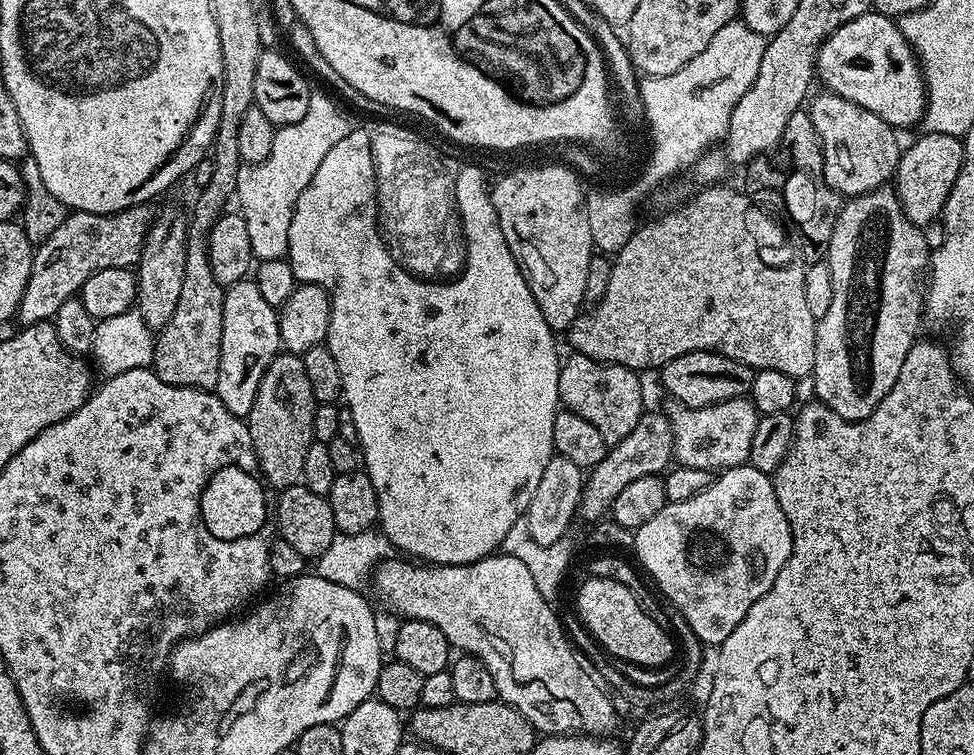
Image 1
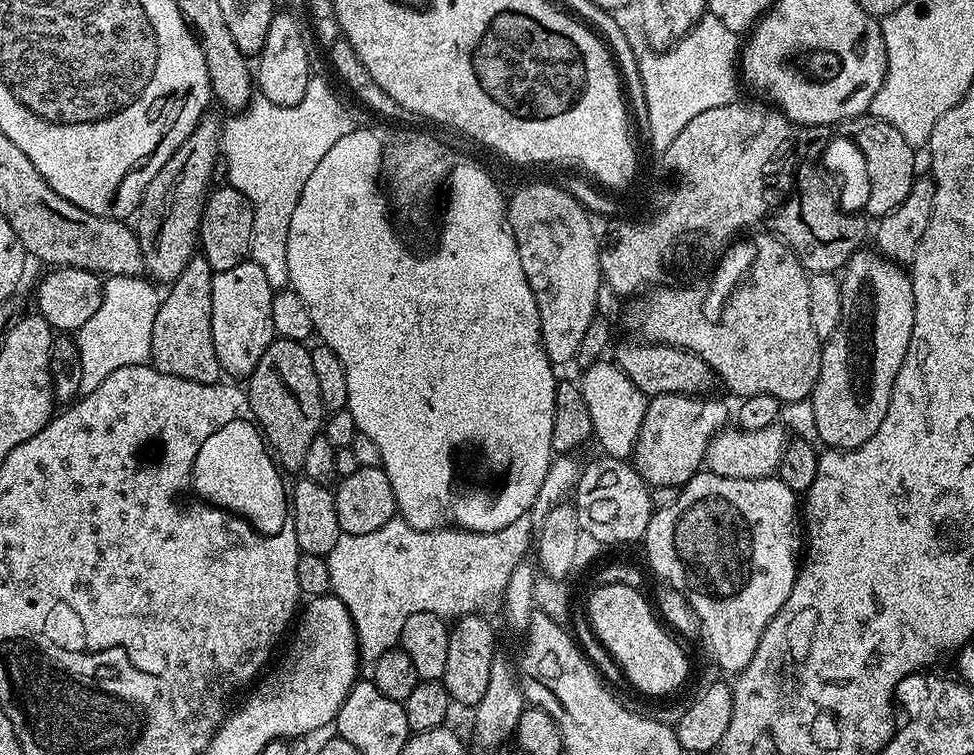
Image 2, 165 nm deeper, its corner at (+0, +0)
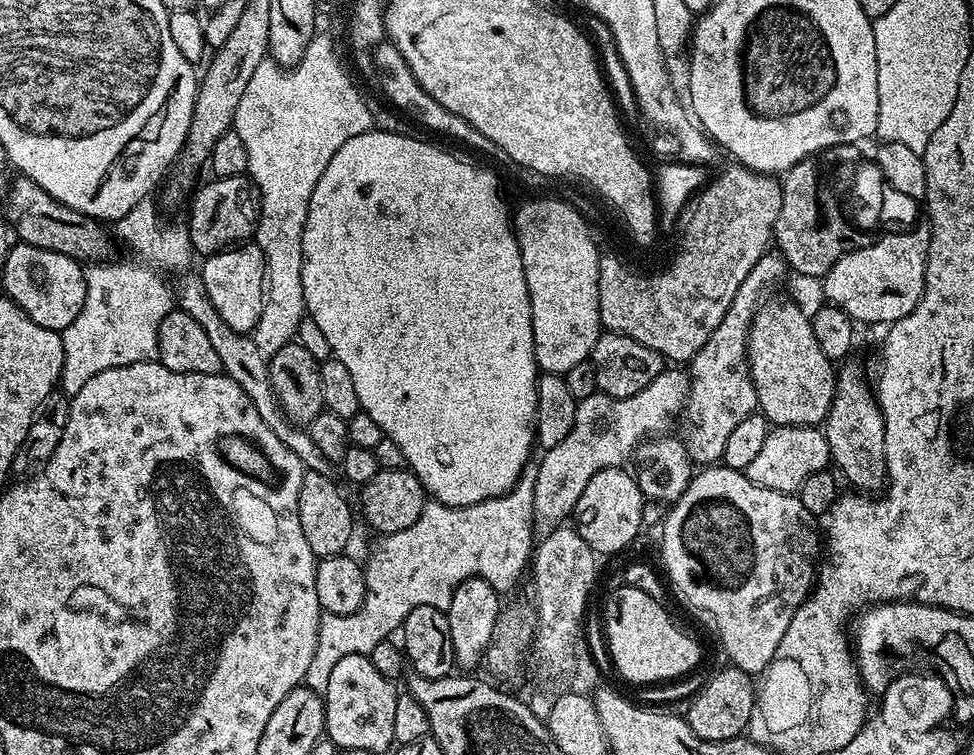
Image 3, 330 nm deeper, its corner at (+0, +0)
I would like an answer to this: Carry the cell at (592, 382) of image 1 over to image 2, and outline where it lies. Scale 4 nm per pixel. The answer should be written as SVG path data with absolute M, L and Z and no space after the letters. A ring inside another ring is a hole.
M601 358L597 364L583 369L584 377L578 380L582 398L590 410L590 422L595 443L600 443L599 451L605 456L628 460L638 442L638 430L642 430L642 418L646 418L649 397L645 396L630 378L611 359Z

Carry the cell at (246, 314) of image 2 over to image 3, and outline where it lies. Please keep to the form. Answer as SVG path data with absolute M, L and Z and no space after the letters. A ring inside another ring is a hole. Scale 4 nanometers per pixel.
M245 242L239 246L225 248L223 252L215 252L203 263L204 268L199 269L199 274L202 282L206 282L206 294L210 294L210 302L214 302L218 314L222 314L222 322L226 322L230 330L251 333L262 318L266 299L264 251L255 243Z

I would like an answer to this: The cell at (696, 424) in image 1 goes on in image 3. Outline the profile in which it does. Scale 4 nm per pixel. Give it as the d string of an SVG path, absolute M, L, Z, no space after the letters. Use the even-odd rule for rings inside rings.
M776 426L769 431L766 443L750 462L750 466L742 471L750 478L750 482L754 482L754 486L796 494L799 493L802 482L810 478L810 474L825 471L829 464L828 443L819 427Z

